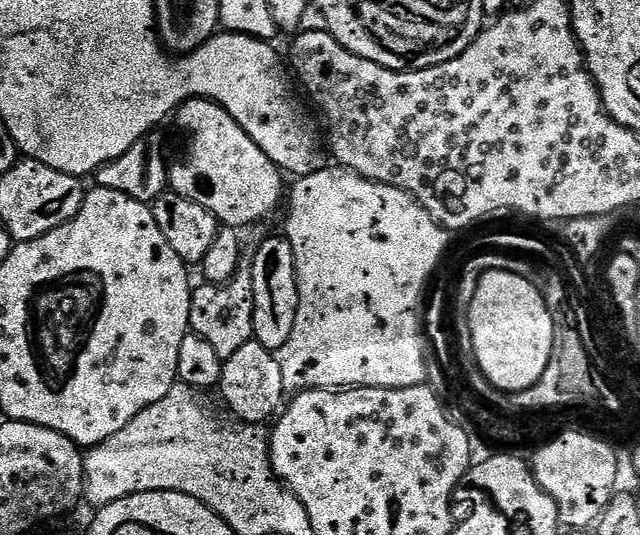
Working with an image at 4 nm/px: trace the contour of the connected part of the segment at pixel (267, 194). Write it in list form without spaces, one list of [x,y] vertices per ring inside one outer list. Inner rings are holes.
[[[195,99],[188,100],[181,105],[175,113],[175,121],[183,131],[189,135],[189,145],[185,148],[185,157],[182,160],[172,161],[169,164],[169,188],[175,194],[183,194],[183,198],[191,198],[191,202],[199,202],[199,206],[204,206],[206,210],[211,210],[215,218],[222,225],[238,230],[245,230],[248,224],[253,224],[256,220],[261,220],[264,216],[269,216],[277,208],[277,203],[282,203],[283,197],[287,192],[287,184],[284,184],[283,173],[277,165],[255,146],[255,142],[213,100]]]

